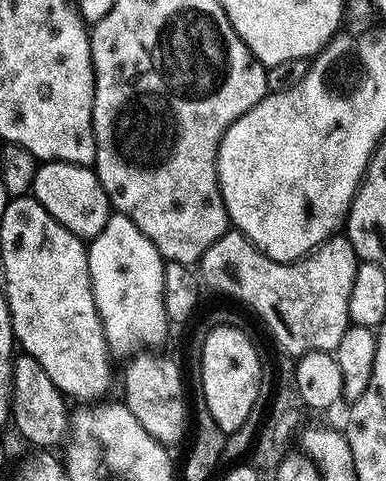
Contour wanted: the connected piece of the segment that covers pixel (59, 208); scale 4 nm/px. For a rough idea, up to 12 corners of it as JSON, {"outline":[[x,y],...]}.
{"outline":[[37,168],[31,196],[81,239],[110,216],[95,168]]}

